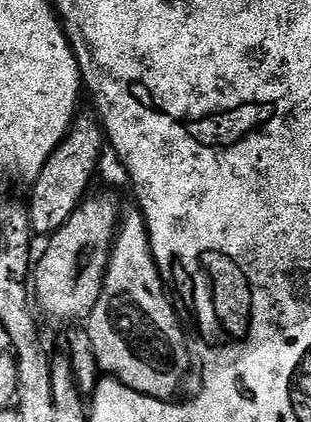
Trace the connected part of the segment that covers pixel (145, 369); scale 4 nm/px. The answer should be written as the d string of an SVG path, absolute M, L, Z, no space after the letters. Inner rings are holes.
M131 206L128 212L126 209L122 213L115 242L111 245L107 272L103 276L103 289L99 292L97 306L93 306L91 315L85 321L85 327L89 334L89 342L93 342L93 354L97 354L100 369L108 377L120 380L126 388L132 388L134 392L139 392L143 396L156 396L158 400L174 397L174 392L182 386L183 379L191 368L187 336L179 325L180 313L169 292L167 297L166 291L168 292L168 289L165 287L163 275L159 273L151 253L147 222L138 207Z

